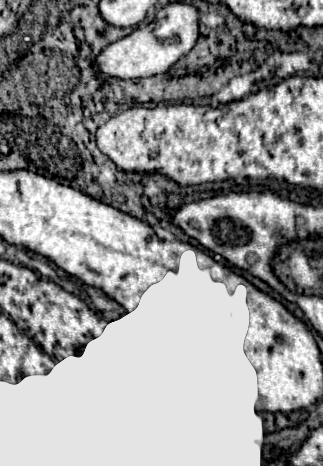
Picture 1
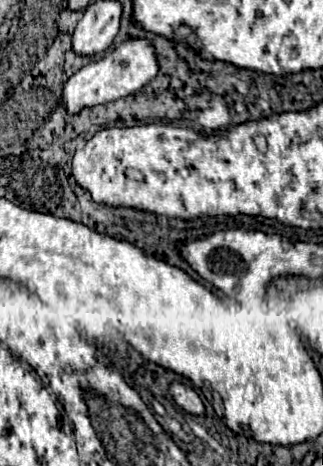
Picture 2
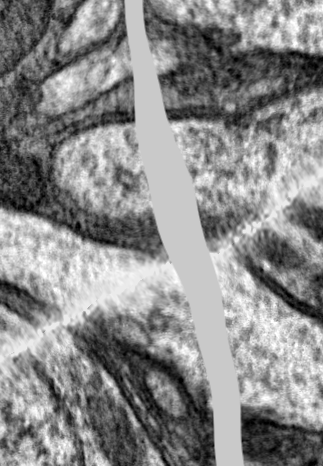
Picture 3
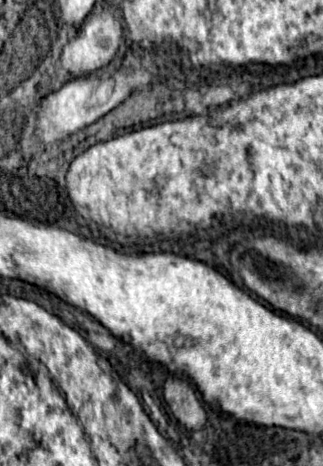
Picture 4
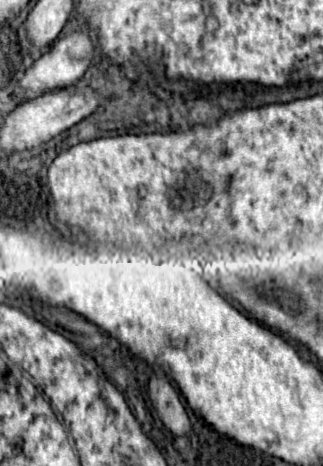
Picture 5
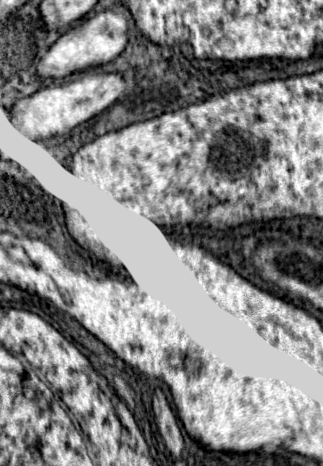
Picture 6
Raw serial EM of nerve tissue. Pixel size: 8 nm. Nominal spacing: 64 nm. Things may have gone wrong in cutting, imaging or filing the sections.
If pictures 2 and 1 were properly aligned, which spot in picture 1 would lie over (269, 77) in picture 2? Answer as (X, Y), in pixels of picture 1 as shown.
(283, 38)

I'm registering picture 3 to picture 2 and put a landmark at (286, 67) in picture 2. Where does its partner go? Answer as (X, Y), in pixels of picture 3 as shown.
(322, 47)

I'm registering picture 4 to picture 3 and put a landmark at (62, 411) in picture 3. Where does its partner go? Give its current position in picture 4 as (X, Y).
(75, 426)

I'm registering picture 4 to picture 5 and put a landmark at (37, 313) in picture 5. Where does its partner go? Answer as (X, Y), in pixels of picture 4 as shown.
(55, 307)

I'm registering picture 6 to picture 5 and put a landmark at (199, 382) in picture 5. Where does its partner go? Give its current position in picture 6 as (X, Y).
(195, 403)

